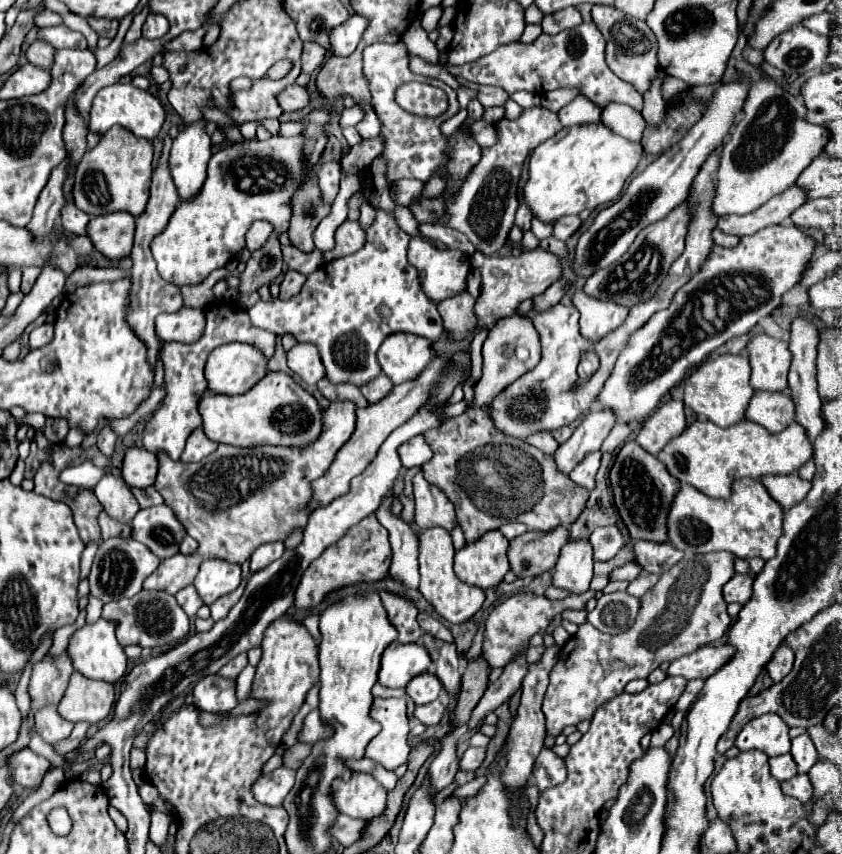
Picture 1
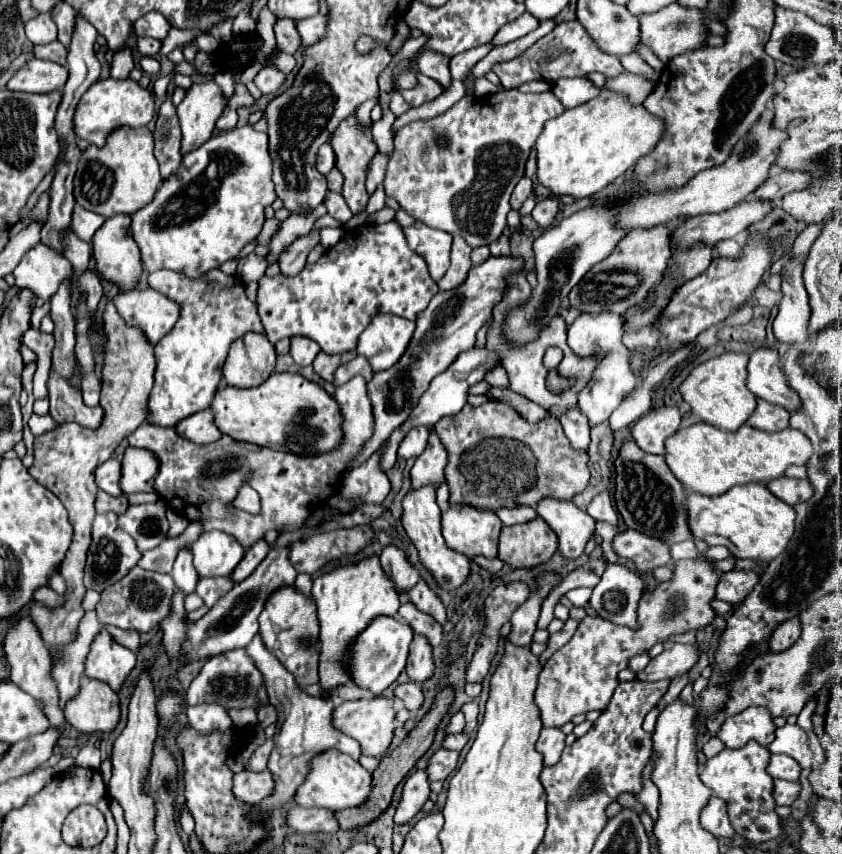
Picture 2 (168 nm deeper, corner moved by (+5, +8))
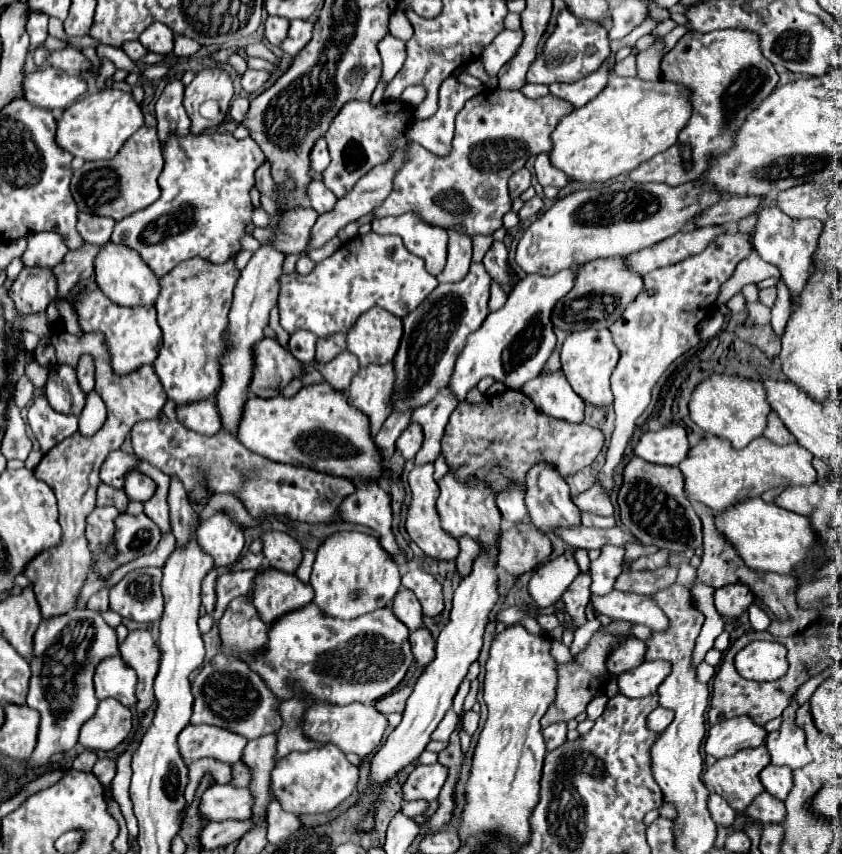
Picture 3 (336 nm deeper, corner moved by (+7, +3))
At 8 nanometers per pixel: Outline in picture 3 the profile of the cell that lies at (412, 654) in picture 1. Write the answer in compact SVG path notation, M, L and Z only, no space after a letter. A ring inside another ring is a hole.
M309 604L293 614L285 614L271 626L265 654L255 662L249 662L249 666L267 682L277 698L289 698L295 690L303 690L317 702L327 700L331 704L373 704L403 680L411 662L413 654L409 646L409 630L395 618L391 608L381 608L355 620L337 620L325 618L315 604Z

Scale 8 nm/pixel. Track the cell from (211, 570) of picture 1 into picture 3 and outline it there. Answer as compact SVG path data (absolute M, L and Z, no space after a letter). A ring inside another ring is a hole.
M215 514L197 530L199 548L213 558L215 568L233 566L245 546L243 530L239 530L227 514Z

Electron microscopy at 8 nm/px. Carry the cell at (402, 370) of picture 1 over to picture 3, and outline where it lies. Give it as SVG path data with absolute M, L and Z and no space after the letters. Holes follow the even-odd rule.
M373 308L373 310L367 310L357 322L355 326L349 330L347 334L347 348L349 352L353 352L361 366L367 366L367 364L387 364L393 360L397 348L399 348L399 342L401 342L401 336L403 336L403 320L393 316L391 312L383 310L383 308Z

